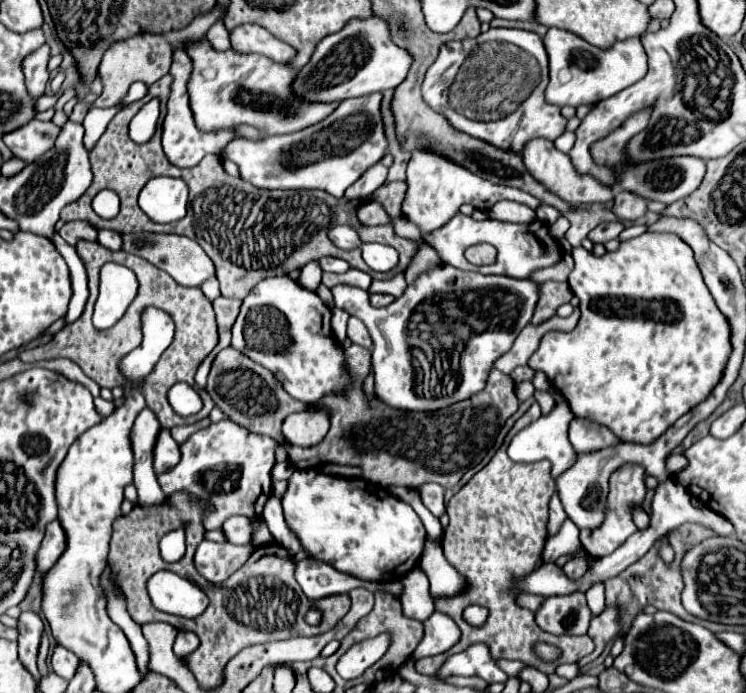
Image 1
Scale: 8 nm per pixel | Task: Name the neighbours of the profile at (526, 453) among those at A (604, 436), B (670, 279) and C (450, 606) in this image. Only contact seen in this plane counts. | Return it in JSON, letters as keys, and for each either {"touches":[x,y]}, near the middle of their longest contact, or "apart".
{"A":{"touches":[568,437]},"B":{"touches":[569,409]},"C":{"touches":[529,463]}}

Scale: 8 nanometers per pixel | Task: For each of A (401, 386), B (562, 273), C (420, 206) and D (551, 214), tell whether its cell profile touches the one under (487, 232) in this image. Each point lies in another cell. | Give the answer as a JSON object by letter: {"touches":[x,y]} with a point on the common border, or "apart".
{"A":{"touches":[482,273]},"B":{"touches":[548,266]},"C":{"touches":[442,225]},"D":{"touches":[542,222]}}

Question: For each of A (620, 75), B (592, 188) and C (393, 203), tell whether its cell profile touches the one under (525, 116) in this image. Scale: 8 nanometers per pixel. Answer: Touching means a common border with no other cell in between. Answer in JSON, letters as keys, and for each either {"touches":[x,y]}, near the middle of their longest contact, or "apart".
{"A":{"touches":[547,100]},"B":{"touches":[536,137]},"C":"apart"}

